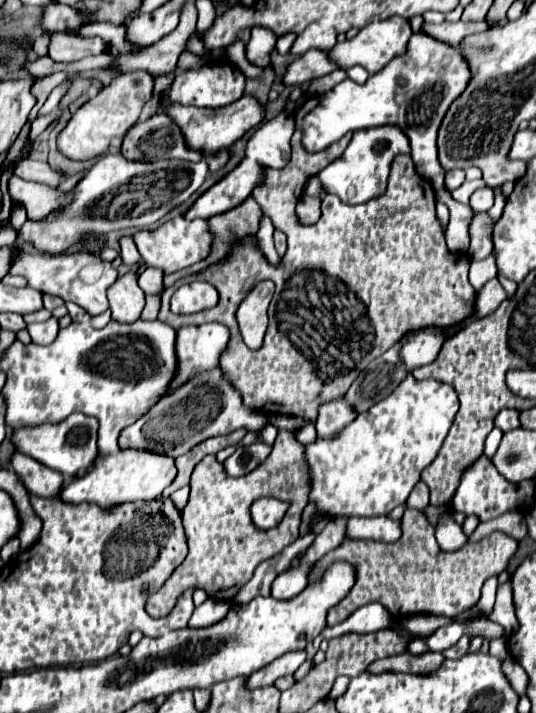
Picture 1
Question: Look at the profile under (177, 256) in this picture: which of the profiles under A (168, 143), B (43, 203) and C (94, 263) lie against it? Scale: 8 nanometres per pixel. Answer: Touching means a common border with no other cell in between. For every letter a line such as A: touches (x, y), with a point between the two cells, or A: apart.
A: apart
B: apart
C: apart

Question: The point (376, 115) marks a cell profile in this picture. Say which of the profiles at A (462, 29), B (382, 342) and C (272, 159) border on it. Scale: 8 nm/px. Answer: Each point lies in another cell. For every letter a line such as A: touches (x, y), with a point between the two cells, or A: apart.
A: touches (439, 39)
B: touches (320, 150)
C: touches (294, 123)

